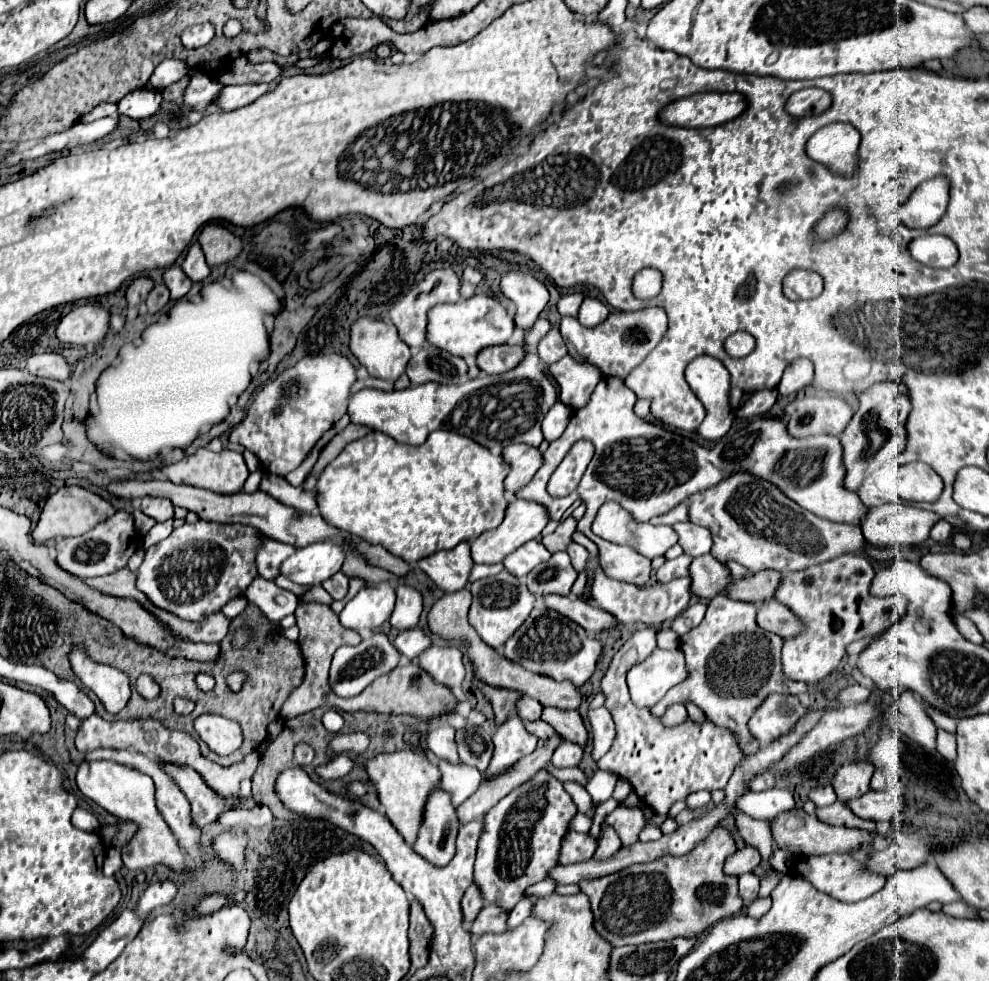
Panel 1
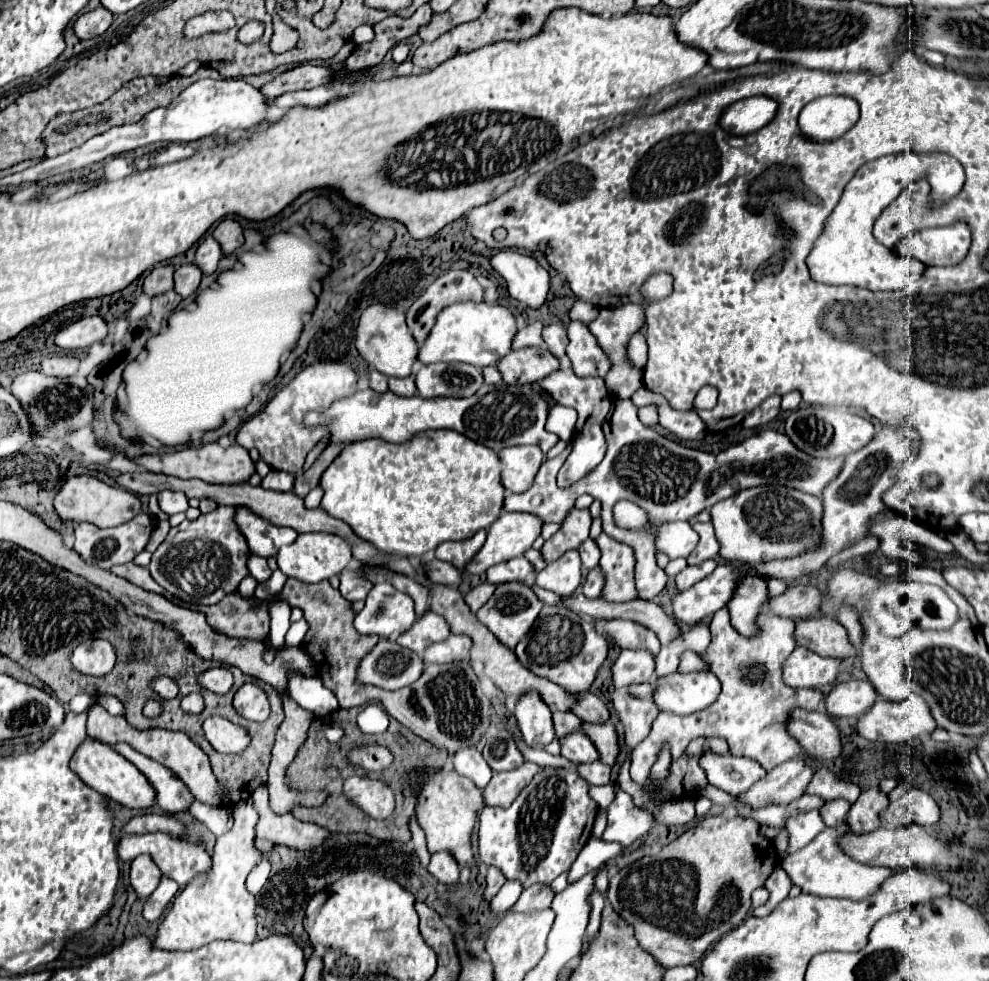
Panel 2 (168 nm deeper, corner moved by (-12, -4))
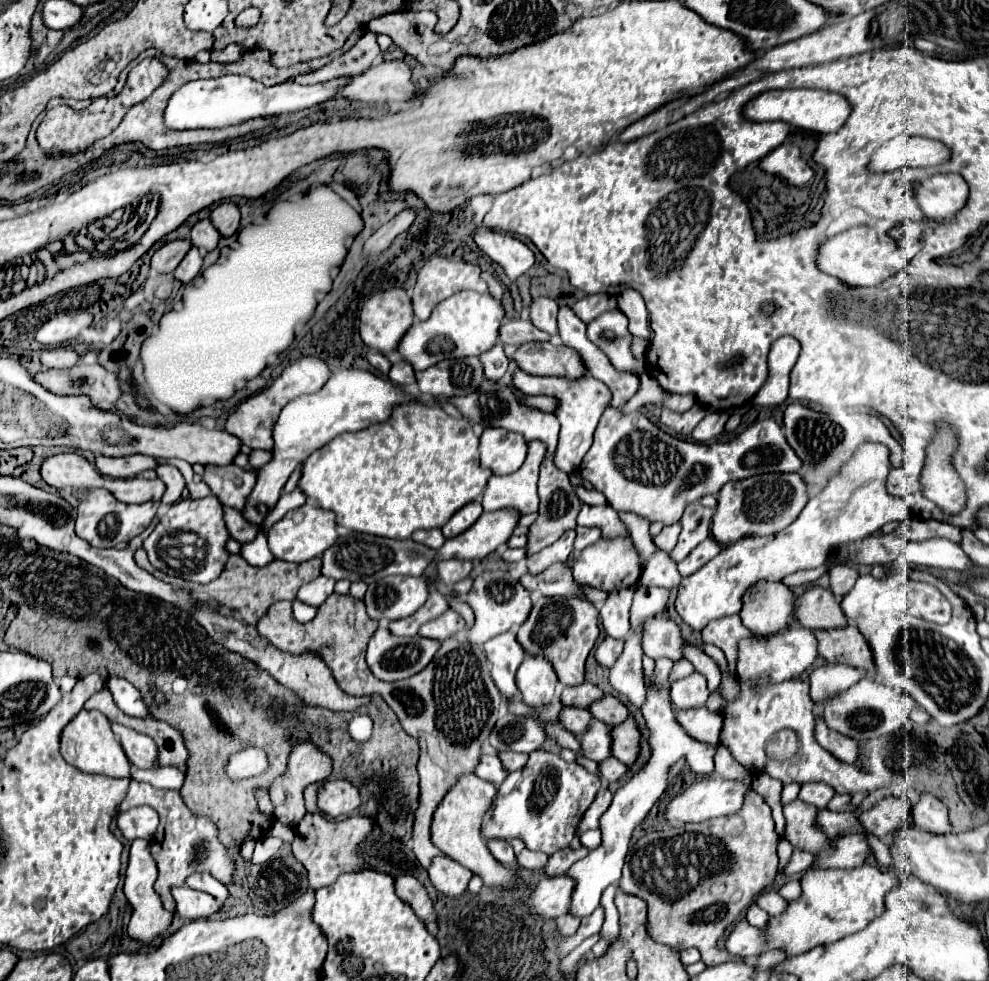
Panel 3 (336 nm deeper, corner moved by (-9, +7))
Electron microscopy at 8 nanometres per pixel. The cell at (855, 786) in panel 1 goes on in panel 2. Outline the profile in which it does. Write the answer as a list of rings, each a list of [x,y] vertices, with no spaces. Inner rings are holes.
[[[878,787],[864,791],[848,813],[848,823],[852,823],[852,831],[858,835],[866,835],[870,831],[880,829],[880,815],[888,807],[888,803],[888,797]]]

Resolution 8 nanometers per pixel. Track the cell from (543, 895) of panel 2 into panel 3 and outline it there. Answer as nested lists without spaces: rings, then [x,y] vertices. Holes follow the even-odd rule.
[[[565,848],[565,850],[559,850],[555,852],[553,856],[549,856],[549,862],[545,864],[543,868],[543,874],[547,878],[553,878],[553,876],[563,876],[569,866],[577,860],[581,860],[583,856],[587,854],[587,848],[579,848],[579,850],[571,850],[571,848]]]

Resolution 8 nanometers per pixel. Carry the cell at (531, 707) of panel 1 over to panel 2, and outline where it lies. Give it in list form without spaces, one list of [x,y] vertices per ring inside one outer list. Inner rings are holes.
[[[560,711],[554,713],[554,729],[556,729],[556,737],[558,739],[562,739],[562,737],[574,733],[574,731],[578,731],[580,725],[582,725],[582,721],[576,719],[576,715],[570,713],[570,711],[568,713],[560,713]]]

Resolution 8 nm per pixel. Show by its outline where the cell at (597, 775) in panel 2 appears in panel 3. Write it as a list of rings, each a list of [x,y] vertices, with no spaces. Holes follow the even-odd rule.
[[[609,758],[609,760],[603,760],[603,762],[599,764],[599,772],[601,772],[601,778],[603,778],[603,780],[615,782],[615,780],[619,780],[619,778],[627,772],[627,766],[621,764],[621,762],[615,760],[615,758]]]

